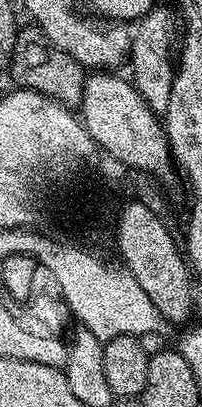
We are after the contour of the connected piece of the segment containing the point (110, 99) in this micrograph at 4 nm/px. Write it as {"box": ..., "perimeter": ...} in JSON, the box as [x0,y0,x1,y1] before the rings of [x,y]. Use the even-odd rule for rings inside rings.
{"box":[78,71,174,178],"perimeter":[[[92,71],[85,76],[78,116],[86,132],[111,160],[121,161],[129,169],[141,169],[153,178],[174,173],[174,162],[168,148],[161,118],[149,108],[131,80],[124,81],[112,71]]]}

